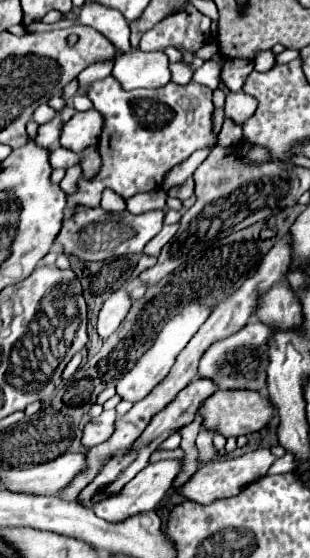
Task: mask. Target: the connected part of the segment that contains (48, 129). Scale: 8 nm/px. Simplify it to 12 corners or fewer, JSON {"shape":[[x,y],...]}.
{"shape":[[66,105],[52,121],[39,127],[36,144],[53,151],[62,126],[72,117]]}

